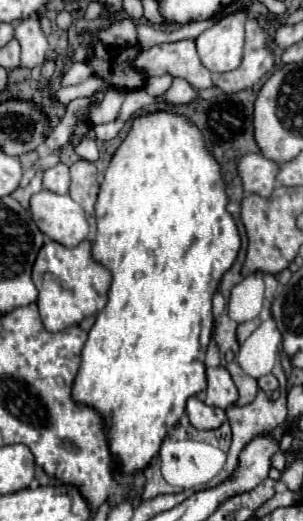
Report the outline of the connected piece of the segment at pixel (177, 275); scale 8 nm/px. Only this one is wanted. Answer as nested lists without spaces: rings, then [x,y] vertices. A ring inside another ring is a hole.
[[[152,113],[146,117],[134,119],[134,125],[118,151],[114,153],[106,173],[104,181],[100,185],[100,195],[96,201],[96,241],[92,245],[92,259],[96,259],[100,265],[104,265],[112,273],[112,283],[108,289],[108,303],[106,307],[98,313],[90,333],[88,341],[82,351],[82,363],[80,371],[76,375],[76,383],[72,385],[72,399],[76,403],[84,403],[84,407],[96,407],[100,415],[104,415],[104,423],[108,423],[108,447],[112,447],[112,459],[116,459],[116,465],[124,475],[134,475],[150,465],[150,461],[158,455],[158,449],[168,435],[168,429],[174,427],[180,417],[184,415],[186,401],[206,387],[206,367],[204,367],[204,355],[208,349],[208,343],[212,341],[212,327],[214,327],[214,317],[212,317],[212,297],[218,289],[218,283],[222,275],[232,267],[238,249],[240,249],[240,235],[236,229],[236,223],[232,215],[226,211],[226,191],[224,191],[224,179],[220,175],[220,165],[214,161],[214,157],[206,151],[202,133],[198,131],[196,125],[192,125],[186,117],[182,115],[172,115],[172,113]]]

